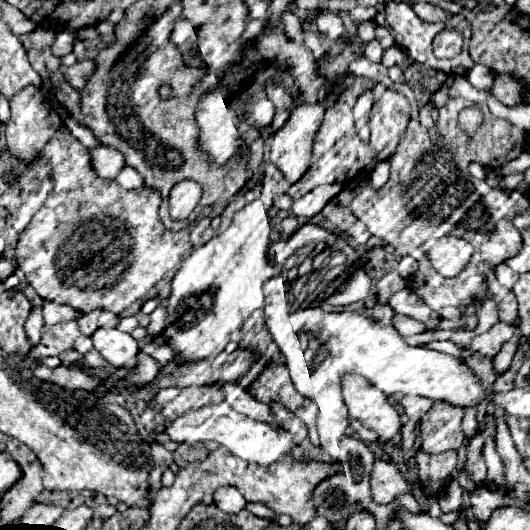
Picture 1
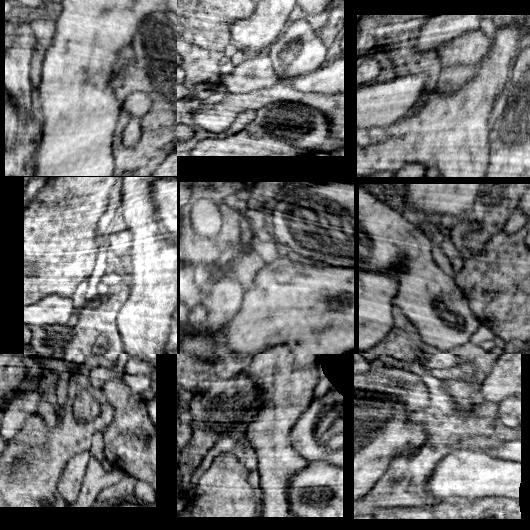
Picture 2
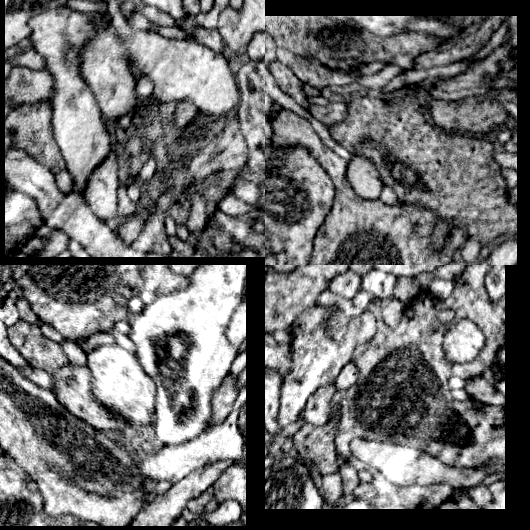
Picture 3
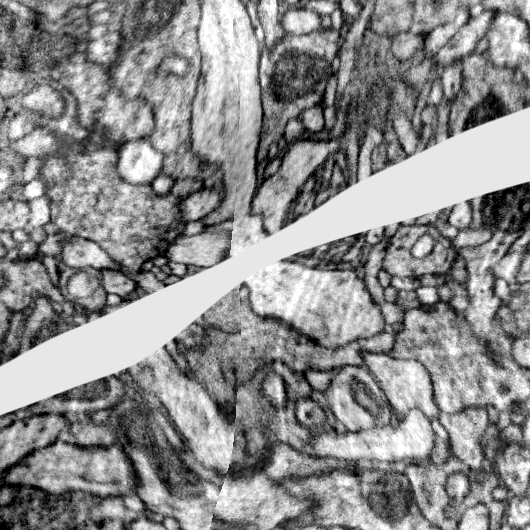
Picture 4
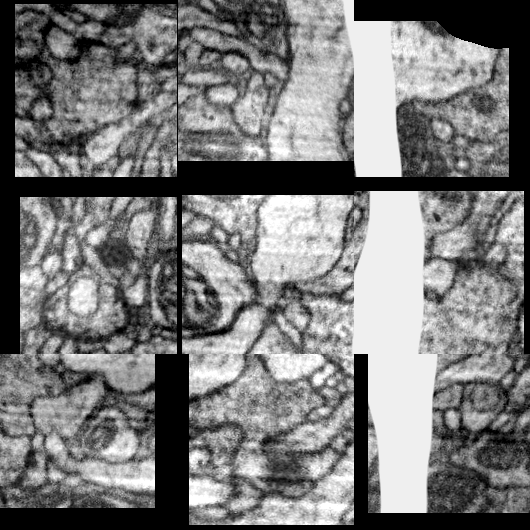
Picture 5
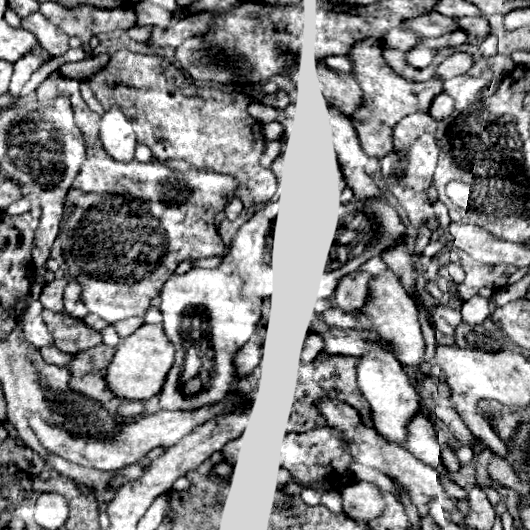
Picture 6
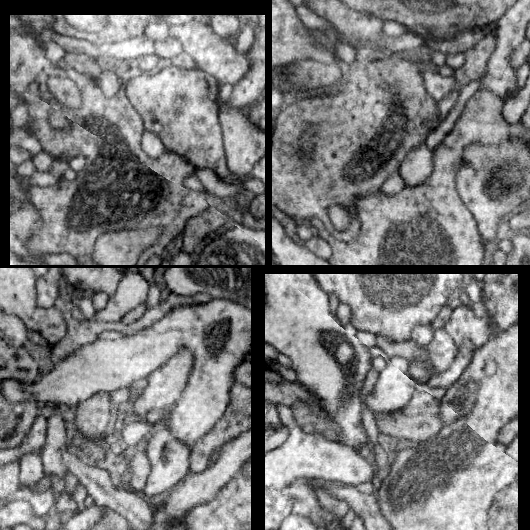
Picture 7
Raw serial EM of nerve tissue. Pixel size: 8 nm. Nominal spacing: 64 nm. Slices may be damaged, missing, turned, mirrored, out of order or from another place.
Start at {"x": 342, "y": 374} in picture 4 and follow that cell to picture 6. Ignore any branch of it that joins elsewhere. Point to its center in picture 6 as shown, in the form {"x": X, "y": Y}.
{"x": 422, "y": 437}

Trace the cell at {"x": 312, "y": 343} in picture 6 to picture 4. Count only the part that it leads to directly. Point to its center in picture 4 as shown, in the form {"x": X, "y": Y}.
{"x": 416, "y": 439}

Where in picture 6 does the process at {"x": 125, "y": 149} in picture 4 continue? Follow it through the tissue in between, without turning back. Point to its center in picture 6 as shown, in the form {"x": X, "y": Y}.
{"x": 116, "y": 135}

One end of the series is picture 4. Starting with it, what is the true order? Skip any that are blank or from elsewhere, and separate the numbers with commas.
4, 5, 2, 1, 7, 3, 6

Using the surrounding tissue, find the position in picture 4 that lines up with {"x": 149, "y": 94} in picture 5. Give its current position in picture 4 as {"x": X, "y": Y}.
{"x": 366, "y": 1}

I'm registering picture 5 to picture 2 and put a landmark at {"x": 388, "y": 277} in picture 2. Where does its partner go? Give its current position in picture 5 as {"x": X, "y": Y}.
{"x": 233, "y": 343}

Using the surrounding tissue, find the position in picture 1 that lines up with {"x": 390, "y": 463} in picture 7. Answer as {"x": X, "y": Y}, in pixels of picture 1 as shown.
{"x": 135, "y": 424}

